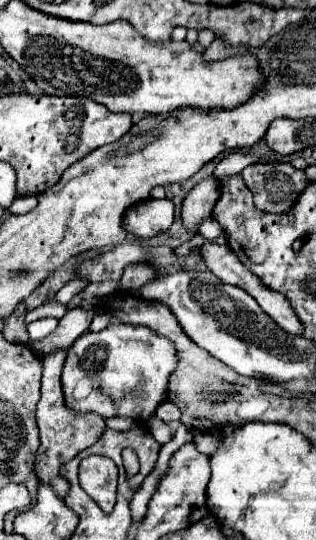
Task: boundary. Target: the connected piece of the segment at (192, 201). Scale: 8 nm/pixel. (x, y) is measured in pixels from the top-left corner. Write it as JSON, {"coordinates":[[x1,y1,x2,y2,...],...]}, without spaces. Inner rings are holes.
{"coordinates":[[214,177,200,181,194,189,188,191,180,209,182,223,188,229,188,233,198,235,198,227,204,219,210,219,216,199,218,199,218,181]]}

